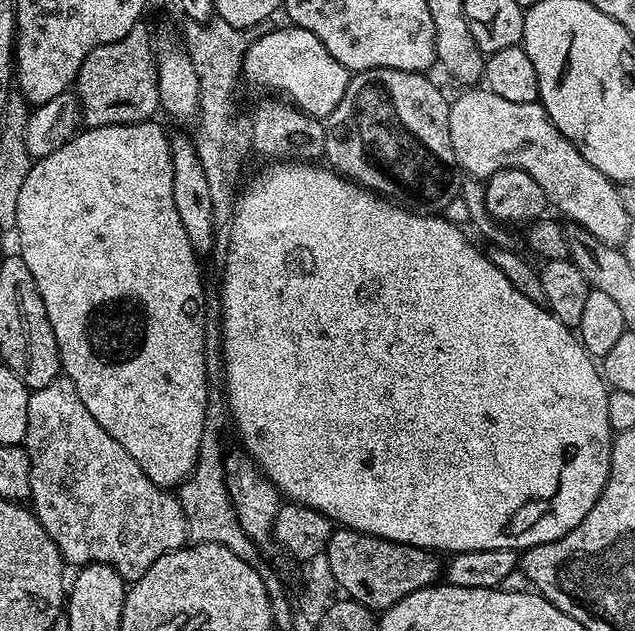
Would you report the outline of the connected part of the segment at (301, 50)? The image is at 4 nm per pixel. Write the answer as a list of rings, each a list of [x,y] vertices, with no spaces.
[[[275,27],[273,32],[252,42],[243,58],[241,79],[254,88],[272,88],[300,112],[319,118],[330,116],[332,110],[340,106],[344,90],[348,90],[350,69],[328,54],[324,42],[320,42],[316,34],[303,28],[285,27]]]

